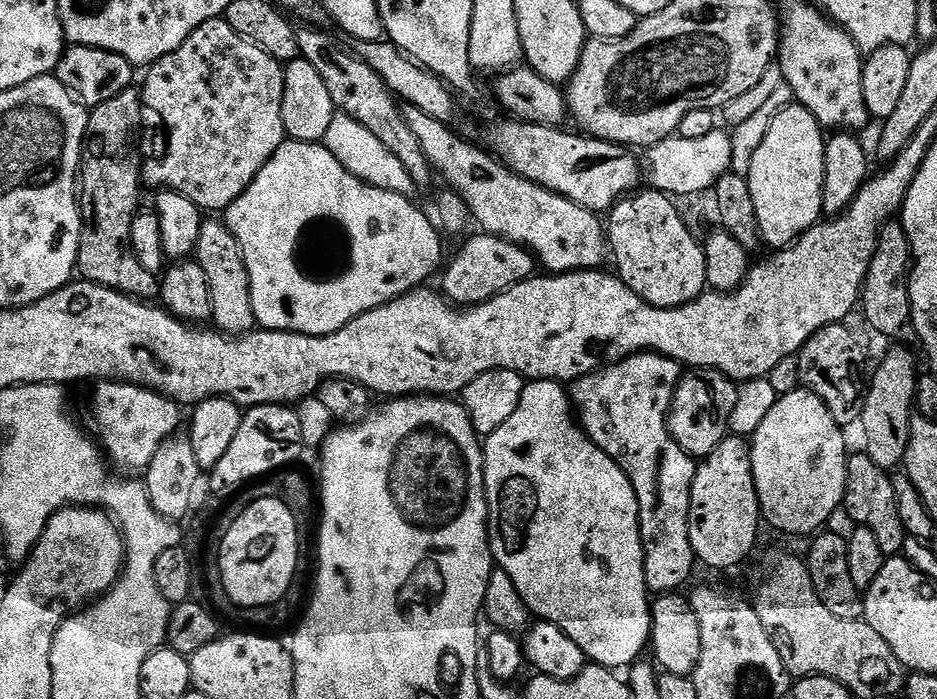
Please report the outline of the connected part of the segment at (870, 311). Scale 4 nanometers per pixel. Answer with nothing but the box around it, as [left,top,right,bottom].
[862,222,916,342]

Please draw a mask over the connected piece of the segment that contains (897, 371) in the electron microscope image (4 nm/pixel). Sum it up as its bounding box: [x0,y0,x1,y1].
[858,346,916,470]

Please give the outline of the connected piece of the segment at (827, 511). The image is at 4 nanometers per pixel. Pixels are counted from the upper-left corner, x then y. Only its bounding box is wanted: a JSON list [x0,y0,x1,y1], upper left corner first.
[751,391,850,537]

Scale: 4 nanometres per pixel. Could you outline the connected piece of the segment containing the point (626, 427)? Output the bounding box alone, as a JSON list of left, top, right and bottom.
[570,352,698,594]

